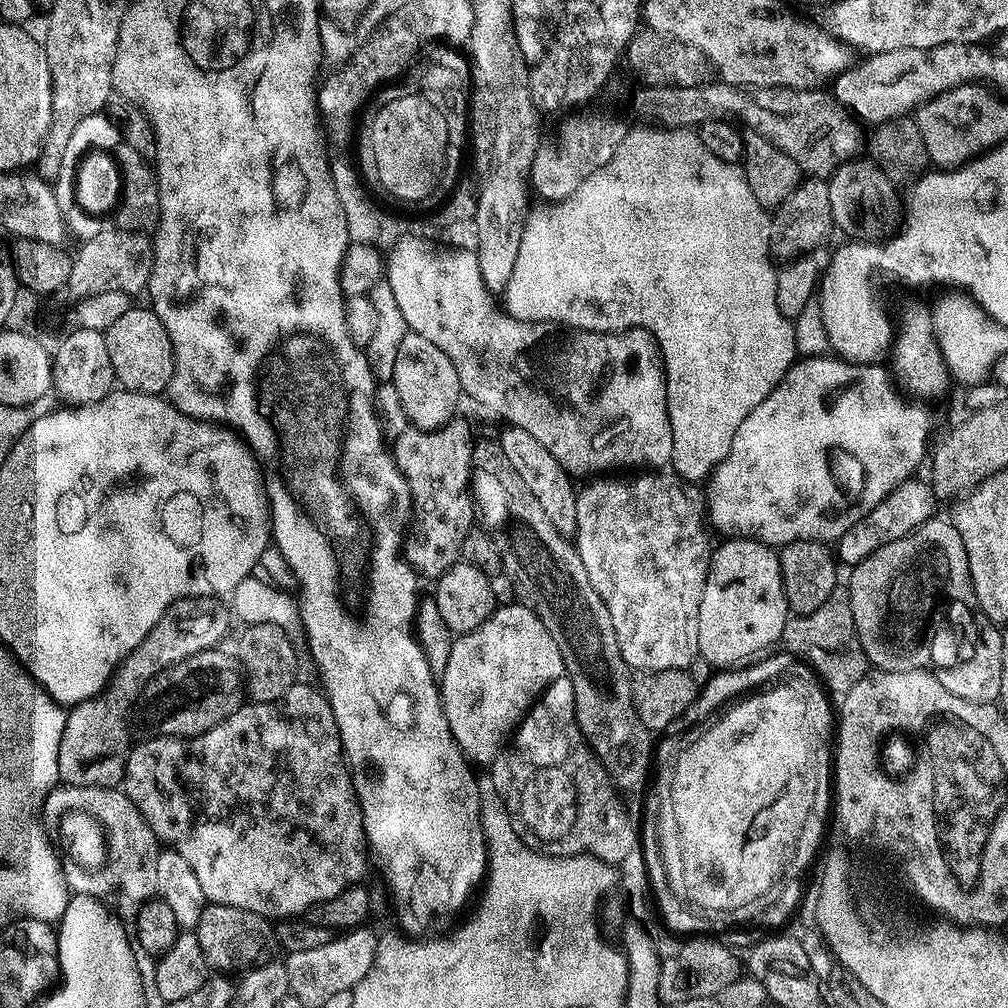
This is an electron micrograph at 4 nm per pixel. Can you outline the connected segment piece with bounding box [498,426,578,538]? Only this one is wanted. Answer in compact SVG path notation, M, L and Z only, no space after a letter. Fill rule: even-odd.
M508 426L503 430L505 432L498 436L498 443L500 449L506 454L506 458L510 458L510 466L514 466L518 478L522 478L530 494L538 498L546 518L550 518L550 522L554 525L554 530L558 530L558 534L565 538L575 537L578 522L578 502L576 501L578 488L577 485L572 485L575 484L573 477L569 476L566 469L556 461L554 454L550 454L550 450L546 450L546 446L538 442L538 438L530 438L530 434L526 434L526 430L521 428Z

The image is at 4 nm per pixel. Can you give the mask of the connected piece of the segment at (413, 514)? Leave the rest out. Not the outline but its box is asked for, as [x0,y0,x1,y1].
[390,418,474,578]

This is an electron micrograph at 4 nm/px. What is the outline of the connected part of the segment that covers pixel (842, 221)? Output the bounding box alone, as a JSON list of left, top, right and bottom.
[827,158,902,242]

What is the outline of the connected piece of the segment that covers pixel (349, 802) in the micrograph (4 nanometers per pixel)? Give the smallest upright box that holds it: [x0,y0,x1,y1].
[123,682,370,922]

